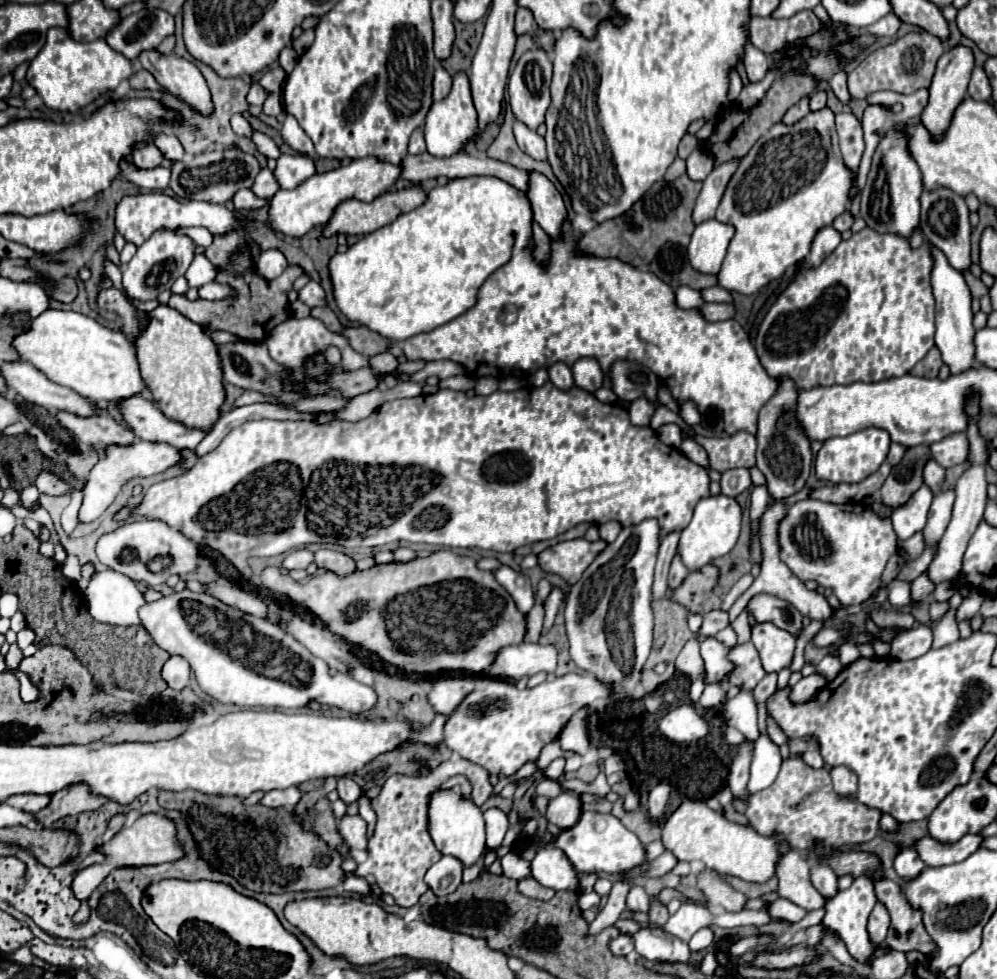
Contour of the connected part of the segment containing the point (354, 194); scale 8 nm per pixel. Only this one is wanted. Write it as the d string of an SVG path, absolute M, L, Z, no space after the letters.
M376 156L352 160L350 164L340 166L332 172L314 174L312 178L308 178L298 188L278 190L272 196L272 202L270 202L272 228L286 234L286 236L294 236L294 238L304 236L310 228L324 226L340 202L344 202L348 198L372 202L378 196L386 194L400 178L402 178L402 164L390 164L386 160L378 160Z

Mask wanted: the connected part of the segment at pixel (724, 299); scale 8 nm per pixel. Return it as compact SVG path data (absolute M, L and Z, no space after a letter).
M714 286L701 291L704 302L732 303L732 296L726 289Z

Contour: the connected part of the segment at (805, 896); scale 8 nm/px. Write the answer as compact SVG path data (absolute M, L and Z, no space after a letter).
M788 850L778 862L776 876L780 880L778 894L806 910L818 910L826 900L818 894L810 880L810 862L804 860L802 852Z

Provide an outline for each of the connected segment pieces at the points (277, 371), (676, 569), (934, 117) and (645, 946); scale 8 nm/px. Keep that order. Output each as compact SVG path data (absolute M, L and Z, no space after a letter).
M242 340L238 344L216 344L216 348L218 348L218 358L220 358L220 368L222 368L222 374L224 374L224 382L234 384L234 386L238 386L242 390L258 390L258 392L268 394L268 396L278 396L282 400L300 398L298 394L282 392L280 376L284 374L284 366L276 364L270 358L268 348L266 348L264 342Z
M676 554L674 560L672 560L672 564L670 564L670 578L668 578L670 588L676 588L686 578L686 574L688 574L688 568L682 564L680 554Z
M966 46L950 48L948 52L944 52L940 56L934 80L930 84L930 90L928 90L930 92L928 106L920 114L922 126L934 136L934 140L942 140L942 136L946 134L946 128L950 126L950 120L954 118L954 112L956 112L958 104L962 104L962 100L966 98L966 88L968 88L972 68L974 68L974 56L972 56L972 50L966 48Z
M646 928L632 934L636 952L646 960L666 960L666 962L690 962L692 952L688 942L672 936L662 928Z

